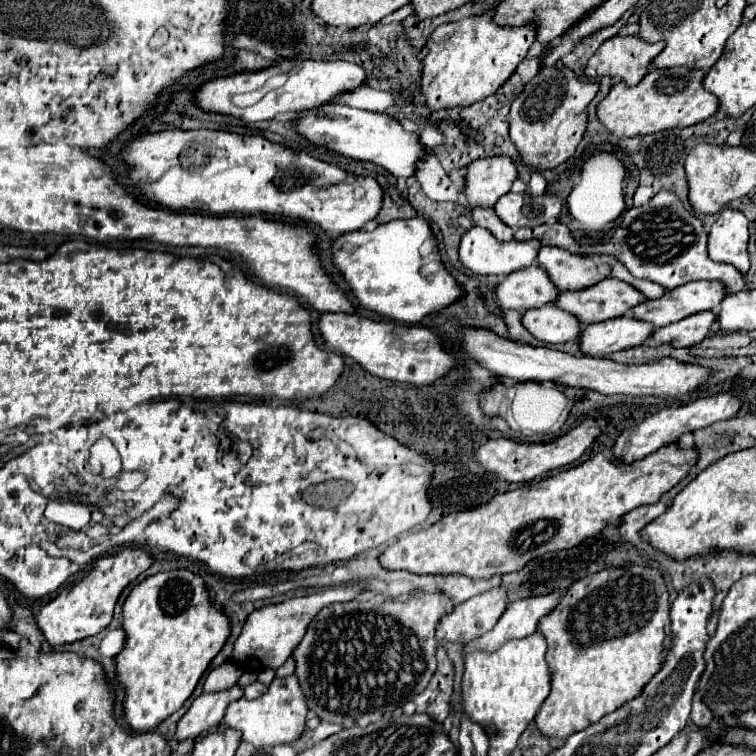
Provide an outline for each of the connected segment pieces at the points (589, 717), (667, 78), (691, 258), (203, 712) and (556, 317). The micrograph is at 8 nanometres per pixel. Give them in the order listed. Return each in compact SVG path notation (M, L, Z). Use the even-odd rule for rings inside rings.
M631 565L627 569L605 569L577 581L577 585L563 595L553 611L541 617L537 631L547 641L545 661L551 671L551 693L543 701L535 723L545 737L567 739L569 735L599 721L603 715L615 711L623 703L635 699L645 681L659 671L671 643L669 591L657 569L639 565Z
M675 67L675 69L651 69L643 81L635 87L617 83L609 95L597 105L597 119L615 137L641 137L665 129L683 129L711 117L719 101L713 93L701 87L703 71Z
M671 191L657 193L647 205L643 207L631 207L623 213L623 223L615 231L613 239L609 243L597 243L597 245L579 245L569 229L561 223L545 223L535 229L517 229L515 231L517 241L531 241L537 239L541 245L553 245L561 247L565 251L577 253L577 255L613 255L619 257L619 261L627 267L627 271L633 277L649 279L665 289L675 289L689 281L721 281L727 293L737 293L745 287L741 273L727 263L715 263L707 255L707 233L695 217L695 213L685 211L681 201ZM633 241L633 247L629 245Z
M237 685L233 689L225 689L225 691L219 691L219 693L199 695L191 703L189 711L179 719L173 739L177 743L187 741L187 739L197 739L203 733L207 733L211 727L217 727L223 719L227 705L231 701L235 701L237 697L243 697L243 689L237 687Z
M553 305L529 309L521 319L523 327L543 343L567 343L579 337L579 321Z

